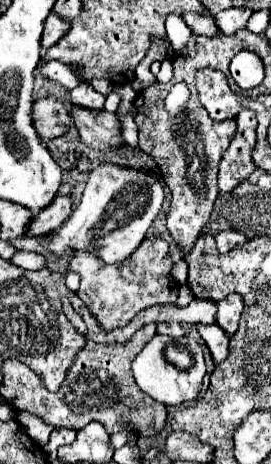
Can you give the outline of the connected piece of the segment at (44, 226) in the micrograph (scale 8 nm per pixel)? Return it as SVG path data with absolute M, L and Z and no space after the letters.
M57 195L53 199L53 203L49 203L45 209L41 209L39 213L33 215L33 219L27 225L25 237L45 237L51 231L59 229L65 219L71 213L71 199L65 195Z

